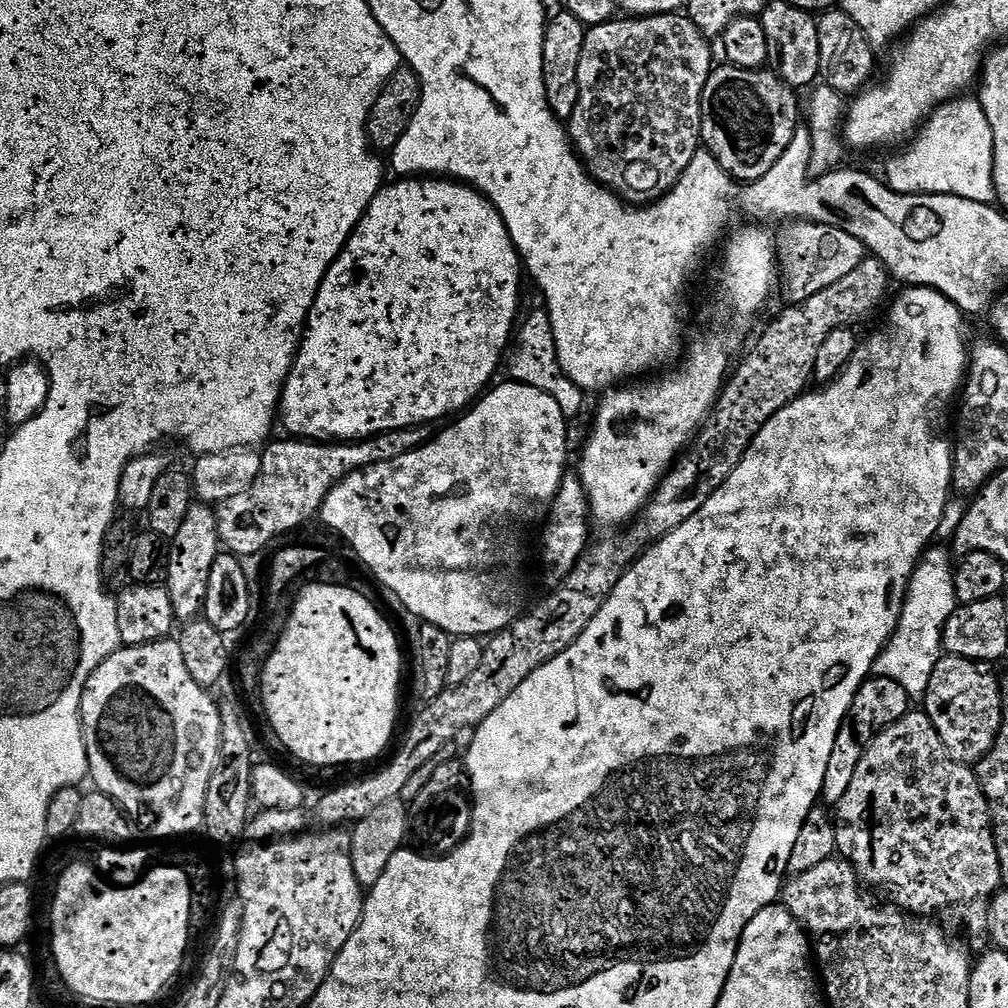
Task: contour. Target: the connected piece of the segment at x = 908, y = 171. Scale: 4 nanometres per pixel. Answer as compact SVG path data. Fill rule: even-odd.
M957 98L949 100L941 108L935 108L932 115L920 125L915 136L907 141L906 147L888 164L886 183L903 196L933 196L946 194L966 198L970 202L995 205L994 186L994 130L990 130L990 118L982 110L979 99Z

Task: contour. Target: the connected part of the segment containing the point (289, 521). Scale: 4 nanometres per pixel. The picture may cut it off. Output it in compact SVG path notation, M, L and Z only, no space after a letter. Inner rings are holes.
M421 426L390 430L380 436L355 442L283 439L277 444L269 443L263 449L262 470L254 486L250 486L250 490L242 494L234 494L234 498L226 498L226 502L215 509L220 543L231 555L247 558L262 551L271 540L302 527L311 516L315 517L319 513L328 495L351 472L360 472L372 464L381 464L387 460L402 458L402 454L410 454L428 443L430 432L427 427Z

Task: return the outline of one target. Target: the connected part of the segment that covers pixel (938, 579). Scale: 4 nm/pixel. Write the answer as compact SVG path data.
M944 546L929 547L912 572L912 577L908 583L908 593L904 596L904 605L898 626L889 638L888 645L880 652L879 658L874 661L875 675L898 682L907 690L913 701L923 701L926 690L930 686L930 674L934 674L934 666L938 666L944 652L944 627L948 619L956 613L957 607L953 553Z

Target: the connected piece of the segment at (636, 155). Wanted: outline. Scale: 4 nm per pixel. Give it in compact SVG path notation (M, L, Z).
M664 12L660 16L641 16L639 18L624 18L620 20L613 18L605 24L591 25L584 33L584 45L582 46L582 62L578 64L578 84L580 86L580 97L578 106L574 110L570 121L570 139L575 151L588 173L593 176L605 188L615 192L621 200L632 206L647 206L655 204L656 201L671 190L682 178L686 166L701 151L702 137L700 135L700 123L702 122L702 94L706 90L706 82L712 77L714 63L712 64L712 48L709 37L704 36L694 26L694 22L686 14L675 12Z

